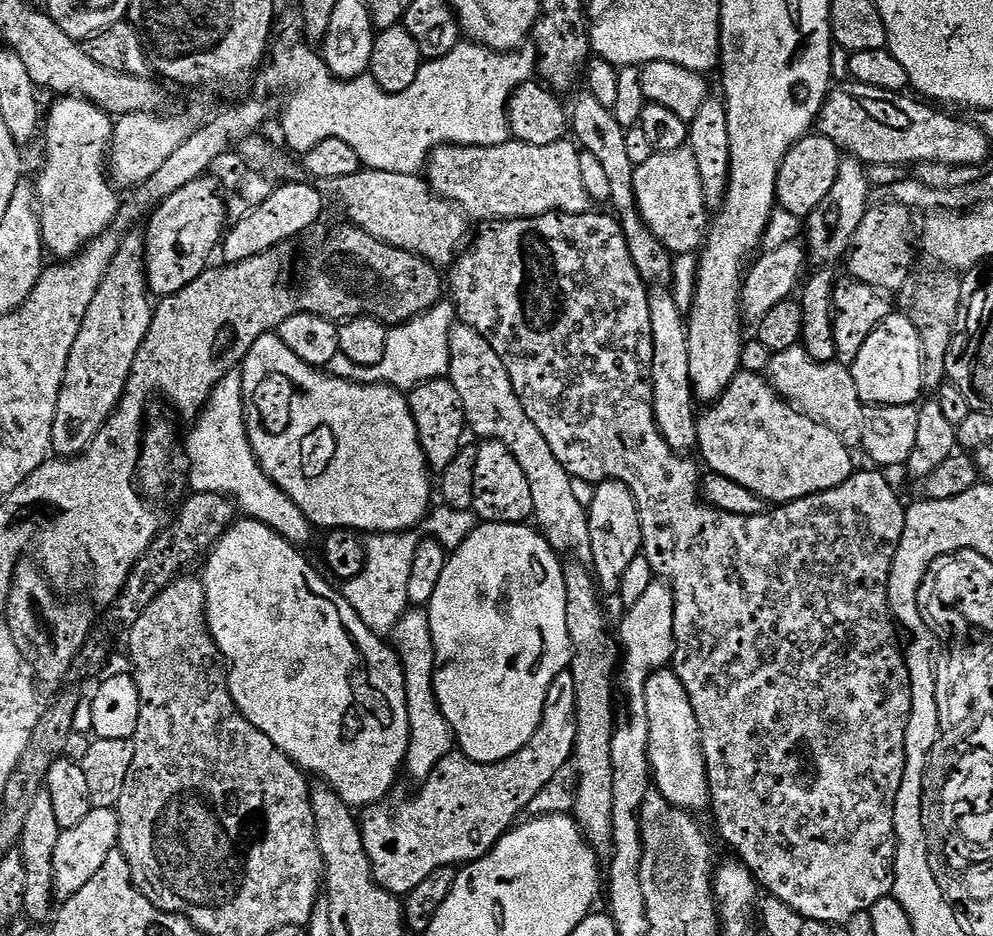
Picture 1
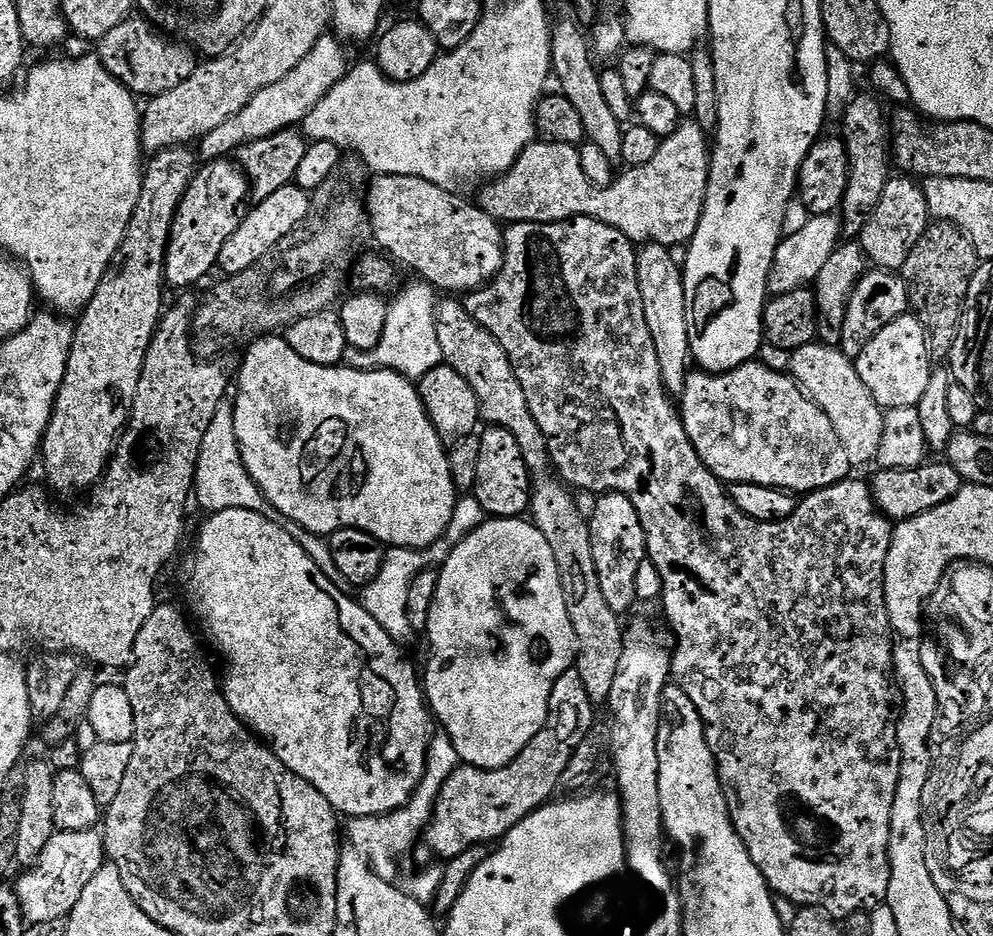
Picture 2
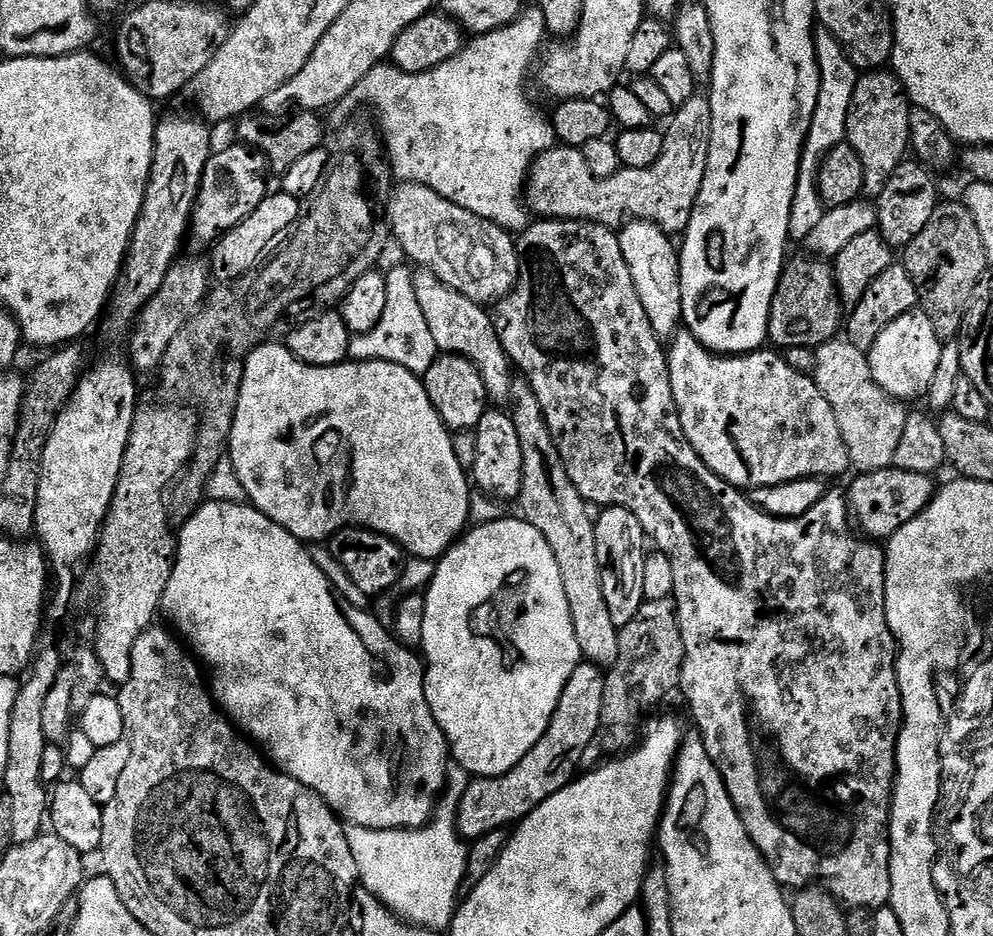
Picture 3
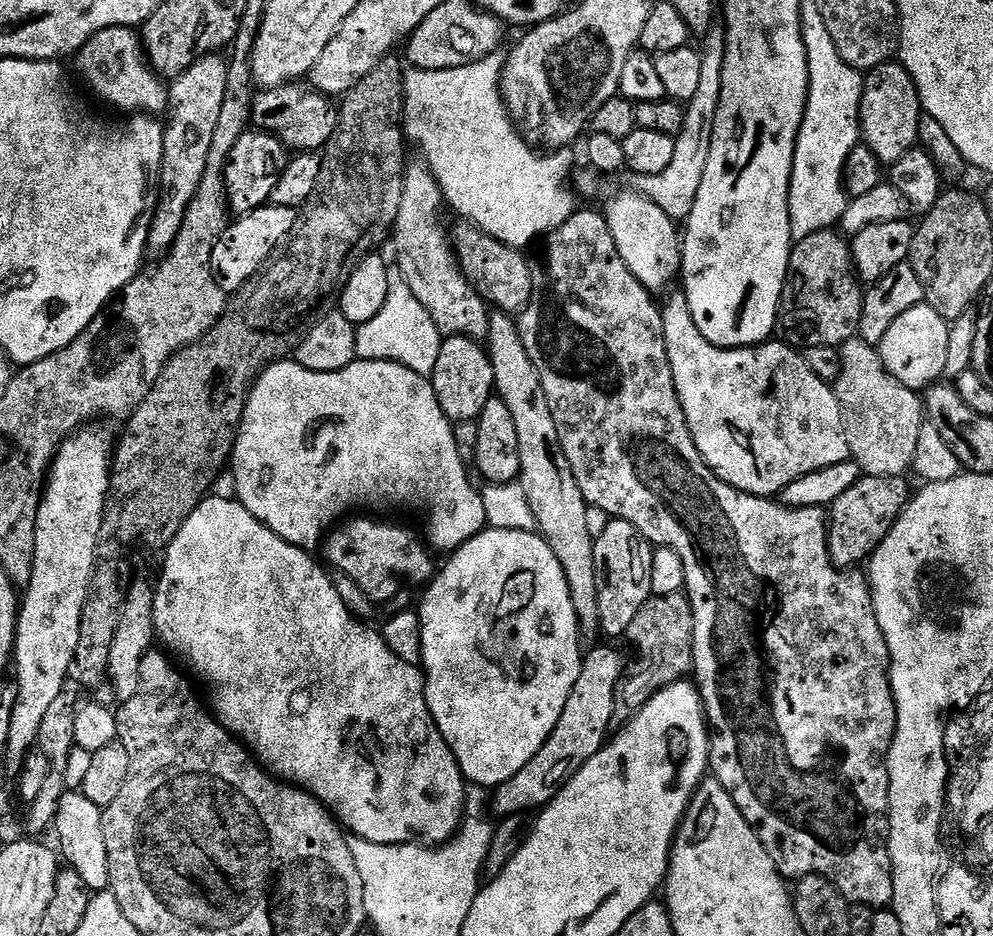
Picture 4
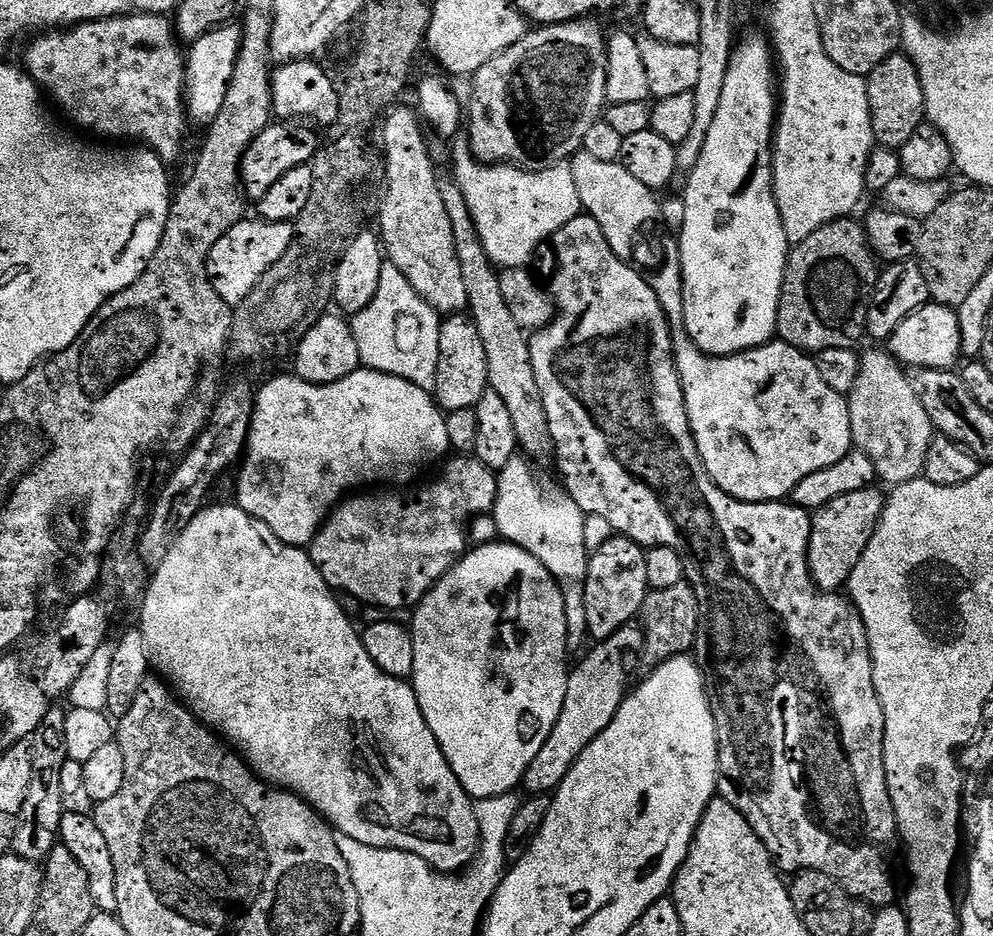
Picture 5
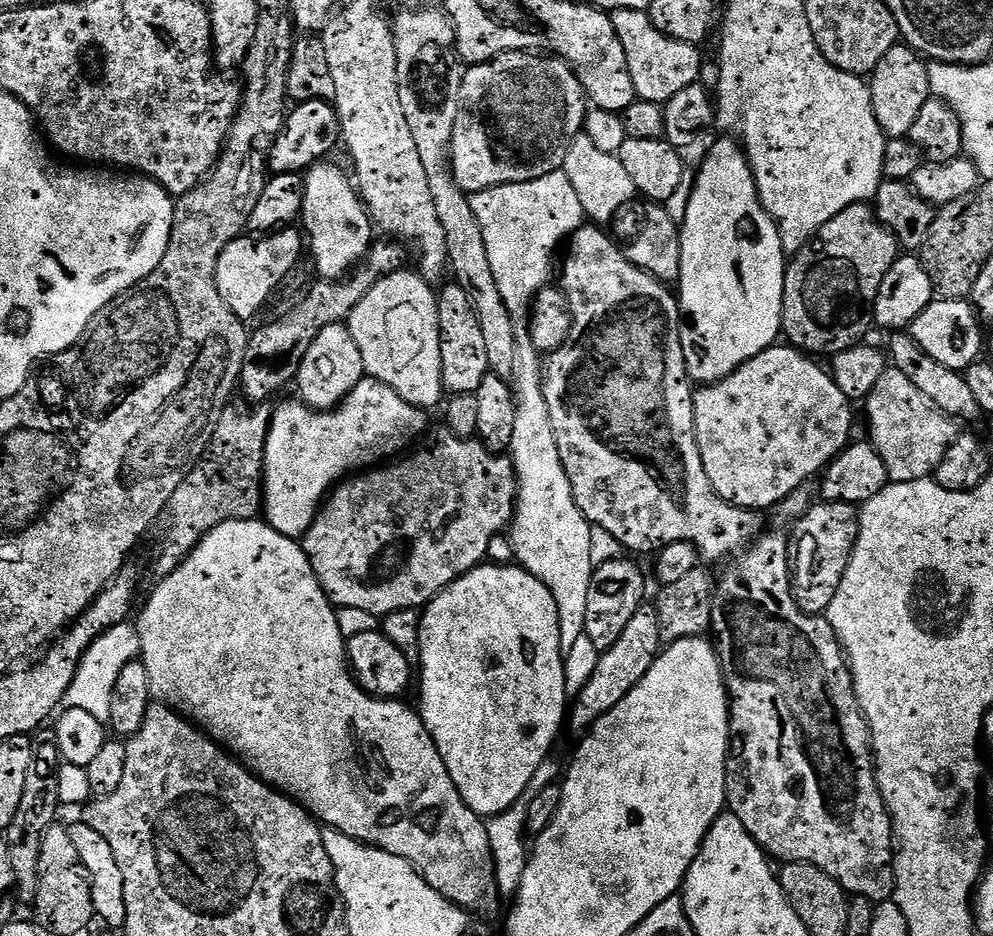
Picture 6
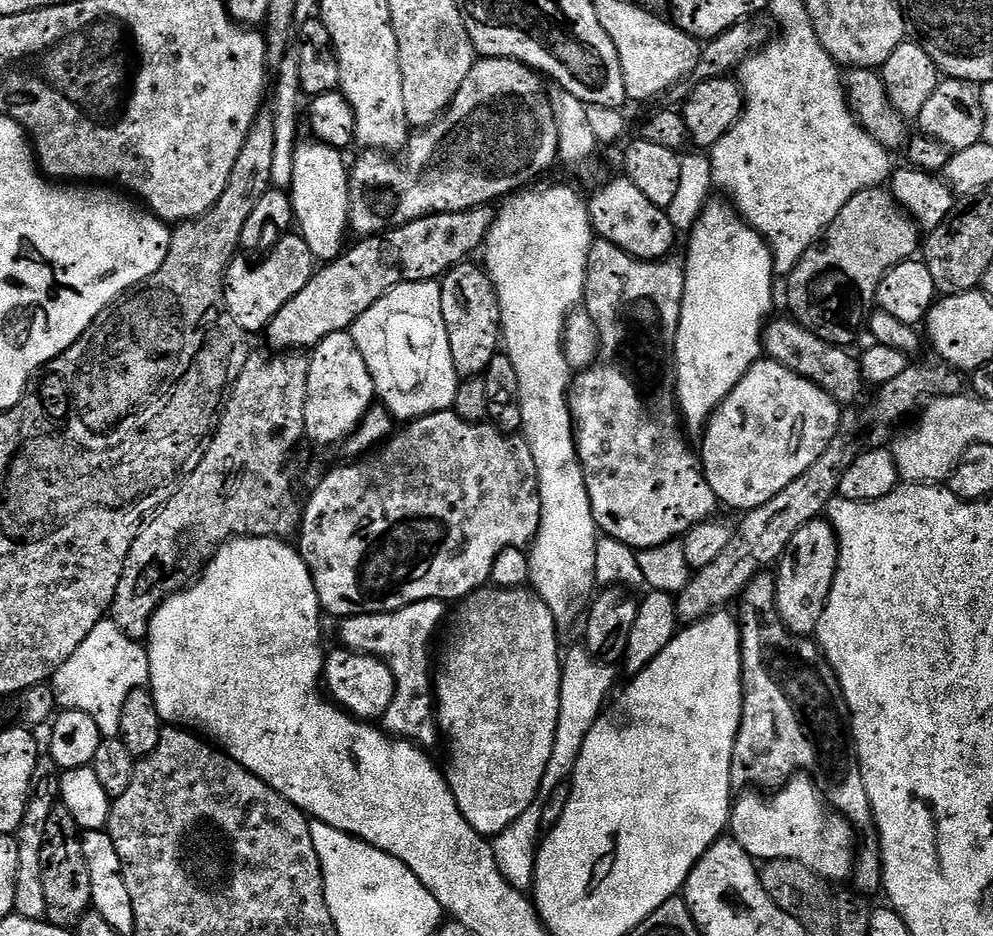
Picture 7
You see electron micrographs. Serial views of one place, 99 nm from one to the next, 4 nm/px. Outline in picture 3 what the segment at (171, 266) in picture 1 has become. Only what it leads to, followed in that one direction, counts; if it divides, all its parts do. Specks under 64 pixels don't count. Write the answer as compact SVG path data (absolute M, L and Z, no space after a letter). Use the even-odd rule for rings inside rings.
M235 142L229 148L213 151L212 157L206 162L206 170L202 174L200 193L192 211L190 225L190 240L198 247L207 249L216 243L238 222L242 222L269 195L268 176L270 165L268 159L261 152Z

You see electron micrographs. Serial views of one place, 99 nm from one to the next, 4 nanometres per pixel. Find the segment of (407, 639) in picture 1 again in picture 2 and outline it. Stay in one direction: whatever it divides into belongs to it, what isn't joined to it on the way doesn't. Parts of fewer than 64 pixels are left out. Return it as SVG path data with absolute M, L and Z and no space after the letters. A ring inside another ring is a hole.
M443 730L437 731L432 737L428 747L426 758L426 770L422 782L414 790L414 794L402 807L393 812L387 812L384 816L353 816L347 821L347 843L363 854L379 876L387 877L388 864L395 862L399 856L404 856L416 844L416 839L421 839L422 833L427 829L429 820L432 819L432 809L436 806L436 799L450 774L461 767L462 761L458 750L454 750L454 742Z

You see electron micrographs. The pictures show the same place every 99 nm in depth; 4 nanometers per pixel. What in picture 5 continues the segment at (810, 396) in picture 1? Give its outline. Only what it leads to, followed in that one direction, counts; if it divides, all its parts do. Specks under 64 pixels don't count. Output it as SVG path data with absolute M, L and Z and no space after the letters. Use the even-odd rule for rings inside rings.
M885 349L868 350L861 353L859 377L849 392L850 424L852 443L857 451L866 454L874 463L877 477L888 486L896 487L908 481L916 480L923 473L926 453L934 435L930 416L923 409L918 394L914 393L911 377L907 371Z

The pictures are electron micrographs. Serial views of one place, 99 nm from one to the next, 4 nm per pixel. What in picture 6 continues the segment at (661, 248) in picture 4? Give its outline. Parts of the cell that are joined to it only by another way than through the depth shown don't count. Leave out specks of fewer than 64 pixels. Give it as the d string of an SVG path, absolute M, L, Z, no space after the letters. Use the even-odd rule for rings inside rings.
M583 134L577 136L570 146L570 154L566 154L562 171L566 178L570 178L574 194L578 194L578 202L582 202L585 217L597 226L611 225L637 199L634 182L630 182L630 174L626 174L619 155L598 150L598 146L594 146L594 142L590 142L590 138Z

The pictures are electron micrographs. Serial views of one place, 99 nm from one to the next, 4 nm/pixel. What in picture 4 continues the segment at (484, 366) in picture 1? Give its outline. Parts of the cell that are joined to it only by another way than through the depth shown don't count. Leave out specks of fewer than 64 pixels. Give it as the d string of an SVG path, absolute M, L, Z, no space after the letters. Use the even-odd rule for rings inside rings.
M417 162L409 163L404 169L404 185L402 186L402 206L398 206L398 218L392 228L390 244L396 247L395 267L406 278L406 286L414 290L414 298L426 306L426 314L434 318L434 326L438 326L441 337L465 336L471 340L483 341L488 334L489 305L483 296L477 294L464 277L460 265L456 259L456 253L450 243L450 232L444 229L444 220L440 217L440 208L445 207L444 195L440 193L438 182L434 174L428 169L427 164Z

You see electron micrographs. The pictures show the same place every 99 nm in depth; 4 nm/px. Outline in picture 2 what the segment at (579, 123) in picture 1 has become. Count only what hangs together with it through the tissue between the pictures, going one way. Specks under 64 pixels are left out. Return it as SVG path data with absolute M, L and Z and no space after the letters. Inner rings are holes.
M565 6L560 12L560 17L555 17L552 24L552 76L560 83L559 95L566 97L574 110L582 117L582 126L587 143L598 146L602 154L614 166L622 161L622 134L625 125L614 113L608 109L602 95L602 82L598 68L592 65L594 52L590 47L590 36L585 25L576 18L576 13L571 7Z

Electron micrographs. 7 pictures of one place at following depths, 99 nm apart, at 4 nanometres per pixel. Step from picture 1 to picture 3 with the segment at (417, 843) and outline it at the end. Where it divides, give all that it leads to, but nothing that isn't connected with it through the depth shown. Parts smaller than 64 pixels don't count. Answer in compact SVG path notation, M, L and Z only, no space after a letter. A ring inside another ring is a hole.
M580 663L574 674L570 674L570 682L566 682L566 690L562 690L562 698L558 698L558 706L550 718L550 726L534 750L530 750L514 770L501 776L473 779L468 789L459 793L460 805L455 805L454 811L456 826L465 841L471 842L499 828L519 824L534 809L542 806L546 798L558 794L558 790L572 783L584 763L586 746L590 746L600 731L604 677L600 665Z

